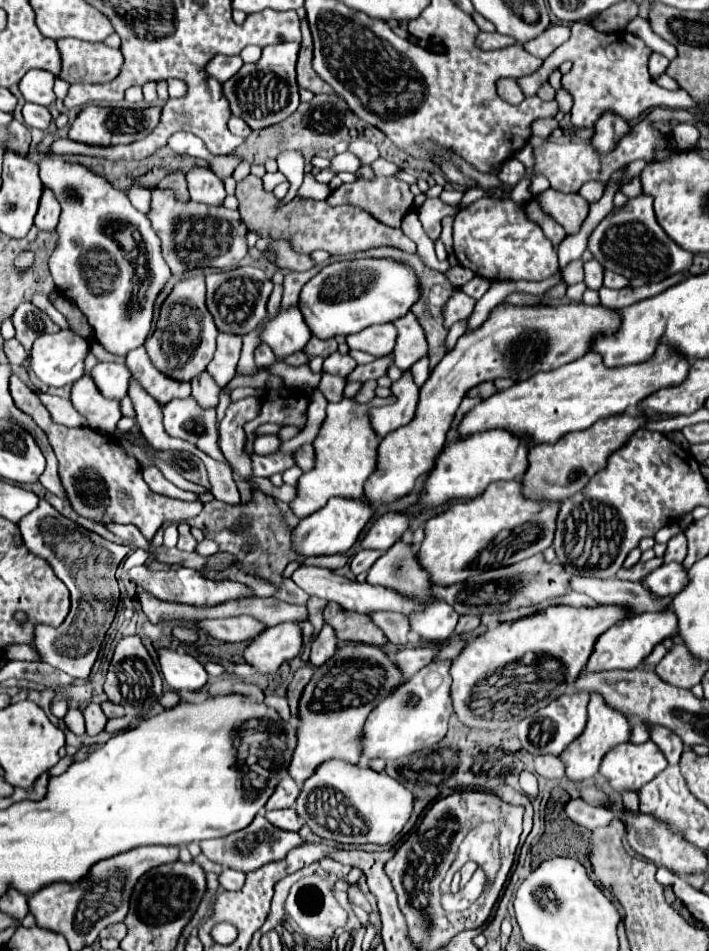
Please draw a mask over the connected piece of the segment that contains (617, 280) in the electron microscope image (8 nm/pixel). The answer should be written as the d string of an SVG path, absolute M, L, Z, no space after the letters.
M604 270L604 286L608 288L624 288L628 286L628 280L616 272L610 272L610 270Z

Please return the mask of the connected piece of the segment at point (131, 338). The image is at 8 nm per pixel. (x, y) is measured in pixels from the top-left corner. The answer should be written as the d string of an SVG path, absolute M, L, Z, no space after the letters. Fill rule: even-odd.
M44 158L38 162L38 166L40 166L42 184L56 194L62 206L62 214L58 222L60 240L54 254L50 256L50 272L56 282L56 288L62 296L72 300L82 310L82 314L88 318L90 326L94 328L94 338L102 342L108 352L126 356L130 350L144 344L146 336L150 334L156 294L160 292L160 288L166 284L170 276L170 268L162 258L160 238L154 232L150 220L130 204L128 196L122 190L112 188L108 180L90 172L82 164ZM122 232L132 234L134 240L132 248L122 248L120 242L112 236Z

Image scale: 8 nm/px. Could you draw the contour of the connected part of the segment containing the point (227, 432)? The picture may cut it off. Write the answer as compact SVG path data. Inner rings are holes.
M242 398L236 402L230 402L230 406L226 408L224 418L220 420L220 450L226 454L226 458L230 460L232 468L234 468L234 480L238 484L240 490L240 498L242 502L248 502L252 496L252 486L246 482L252 476L250 470L250 456L244 454L244 424L248 420L252 420L254 416L258 416L260 412L260 400L256 398Z

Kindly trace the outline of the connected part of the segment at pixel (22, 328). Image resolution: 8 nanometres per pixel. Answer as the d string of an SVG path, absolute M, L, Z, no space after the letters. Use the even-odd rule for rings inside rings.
M22 302L16 312L12 314L12 324L16 328L16 340L22 342L22 346L26 350L32 348L34 340L40 336L40 334L52 334L52 332L58 332L60 328L42 312L38 310L32 302Z

